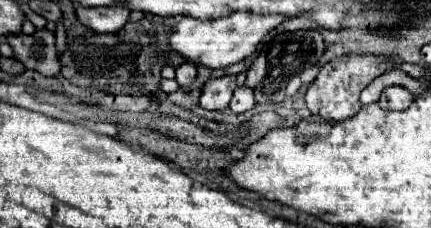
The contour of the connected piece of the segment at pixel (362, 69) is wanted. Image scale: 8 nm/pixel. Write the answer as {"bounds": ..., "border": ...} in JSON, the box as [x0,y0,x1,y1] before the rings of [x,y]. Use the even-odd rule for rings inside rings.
{"bounds":[306,57,388,121],"border":[[[350,57],[348,61],[332,61],[324,65],[316,77],[316,81],[306,91],[306,107],[324,119],[344,121],[360,111],[360,91],[372,83],[378,75],[382,75],[388,67],[382,63],[382,57]]]}

